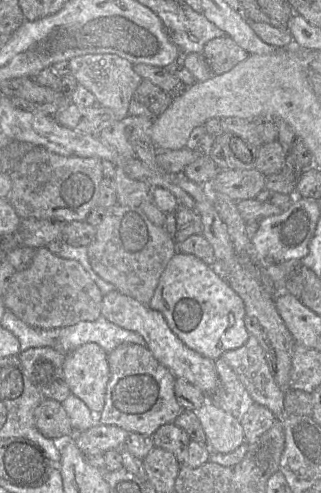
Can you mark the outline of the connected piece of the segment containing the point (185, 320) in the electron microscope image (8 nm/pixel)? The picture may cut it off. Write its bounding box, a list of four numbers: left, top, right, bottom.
[148,253,250,361]

